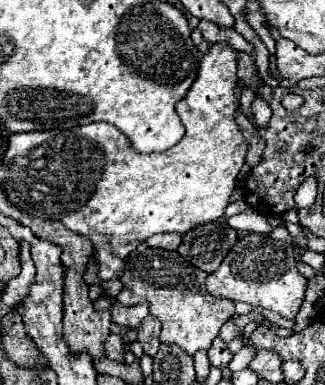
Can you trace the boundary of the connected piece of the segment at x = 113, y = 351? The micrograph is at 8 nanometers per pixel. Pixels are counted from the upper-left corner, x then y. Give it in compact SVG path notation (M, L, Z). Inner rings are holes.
M110 334L104 342L106 356L117 362L124 362L123 341L121 336Z

